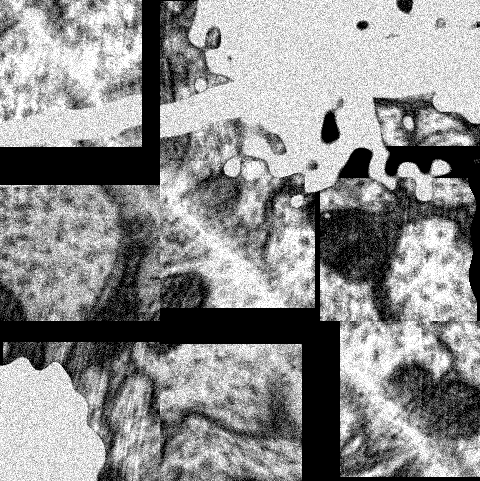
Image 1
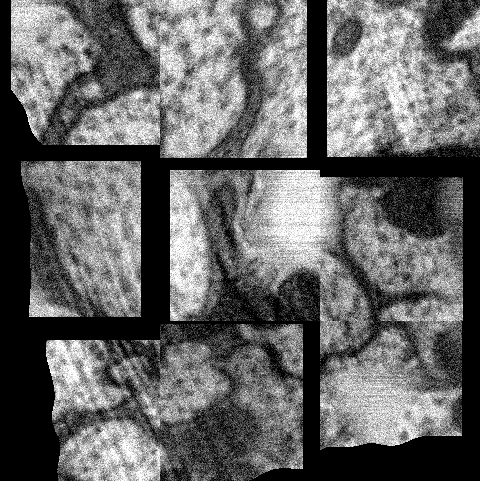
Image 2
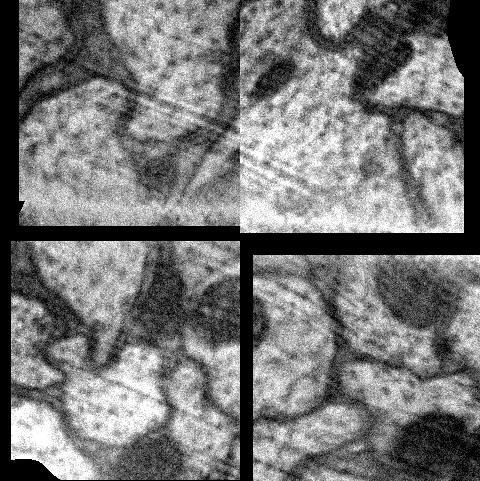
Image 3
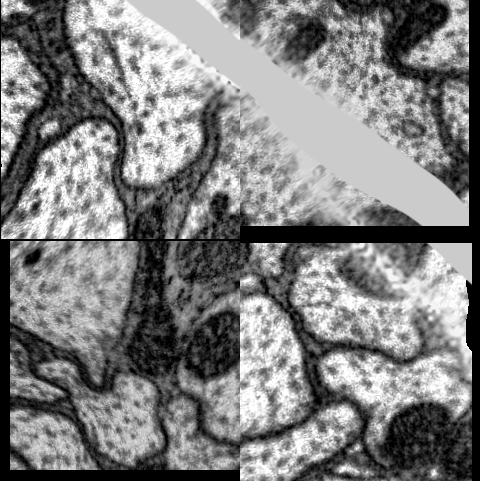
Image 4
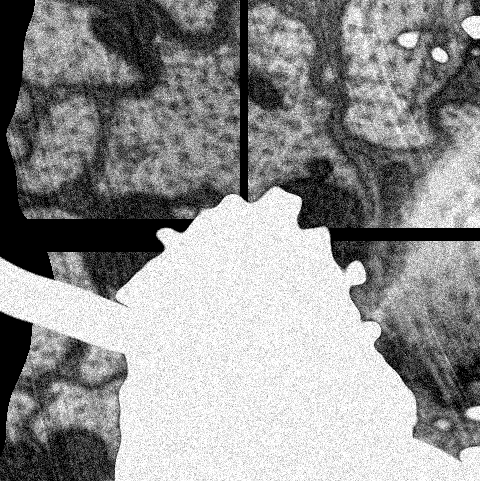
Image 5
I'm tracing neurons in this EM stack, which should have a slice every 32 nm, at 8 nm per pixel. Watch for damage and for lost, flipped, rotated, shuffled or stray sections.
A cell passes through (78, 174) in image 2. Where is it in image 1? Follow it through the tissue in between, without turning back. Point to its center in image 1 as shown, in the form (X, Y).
(45, 224)

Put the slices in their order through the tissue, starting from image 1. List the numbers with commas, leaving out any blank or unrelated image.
1, 2, 3, 4, 5

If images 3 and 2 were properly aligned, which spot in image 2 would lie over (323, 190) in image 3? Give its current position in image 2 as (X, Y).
(411, 132)

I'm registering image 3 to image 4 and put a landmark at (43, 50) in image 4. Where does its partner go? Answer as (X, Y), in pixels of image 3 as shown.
(78, 6)

